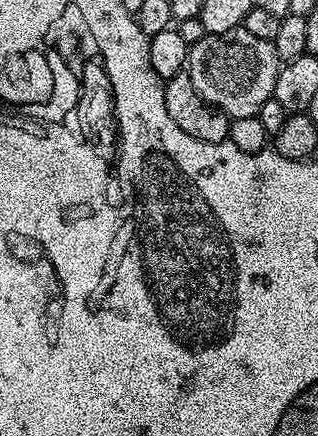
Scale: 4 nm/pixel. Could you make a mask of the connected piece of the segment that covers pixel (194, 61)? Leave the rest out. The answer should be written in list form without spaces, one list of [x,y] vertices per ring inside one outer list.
[[[244,26],[236,27],[230,33],[203,35],[188,48],[186,70],[200,96],[226,113],[229,120],[259,115],[260,106],[273,98],[275,79],[282,66],[282,59],[276,56],[276,46],[271,39],[254,37],[254,33]]]

